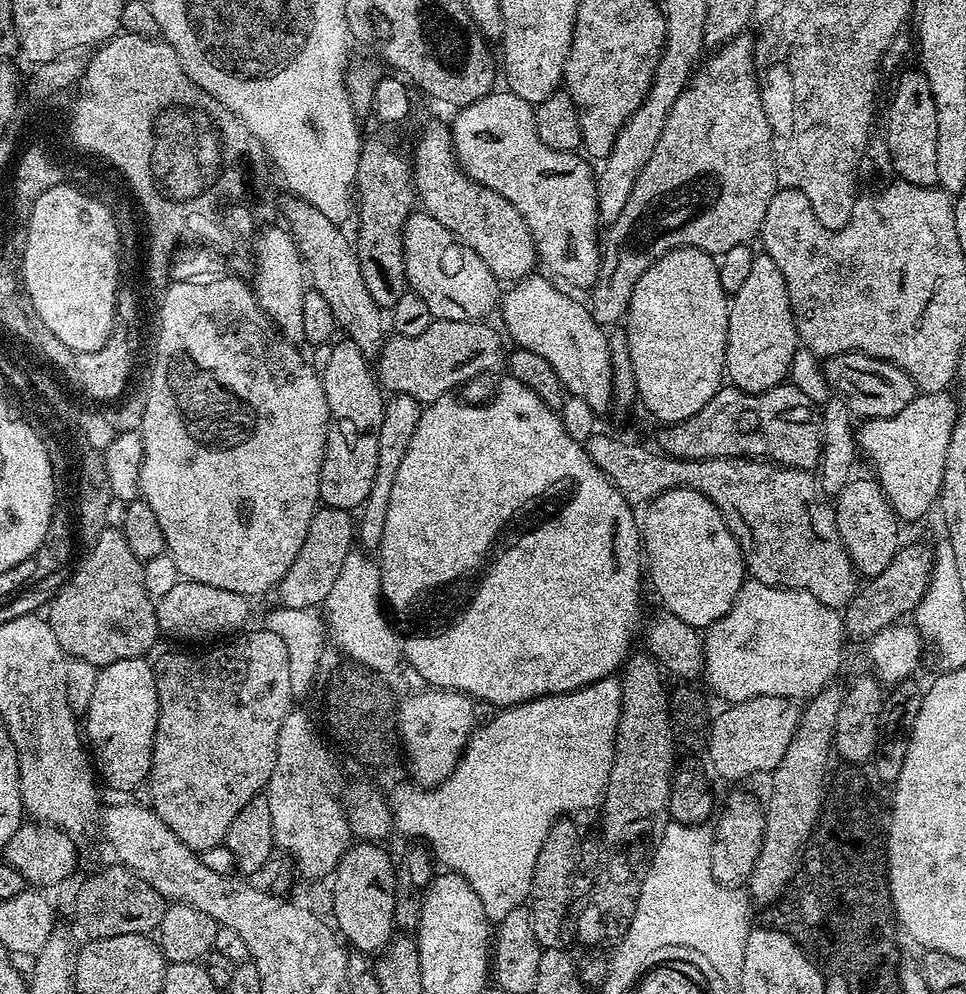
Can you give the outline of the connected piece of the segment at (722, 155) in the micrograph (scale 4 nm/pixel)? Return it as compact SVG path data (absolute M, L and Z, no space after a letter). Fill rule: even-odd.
M741 34L736 36L733 40L726 41L725 44L721 44L719 48L715 49L712 57L705 59L703 63L697 67L693 77L688 81L688 86L685 88L684 92L678 98L678 102L674 102L674 106L670 110L670 114L666 118L666 126L662 126L662 138L658 138L658 146L654 146L654 154L650 154L650 162L646 162L646 166L642 170L642 174L638 174L638 178L634 182L634 190L630 190L630 198L626 198L626 206L622 206L622 214L618 214L618 218L612 225L607 229L606 239L602 244L602 255L600 257L600 273L596 279L596 283L592 285L590 289L590 295L592 295L592 300L590 299L591 308L590 311L596 323L601 326L612 326L615 320L623 321L625 319L628 303L630 302L630 294L634 290L634 286L638 282L638 278L642 274L646 274L646 270L650 267L654 261L658 258L662 258L667 252L673 252L676 248L700 248L704 252L711 252L713 254L719 254L730 250L730 246L738 246L739 244L746 244L756 239L761 235L762 229L764 227L764 219L766 218L766 206L770 206L770 198L774 198L774 194L778 190L778 181L776 179L776 159L772 156L772 124L768 120L768 112L764 109L764 97L762 95L762 80L756 77L756 64L758 68L758 44L755 39L752 40L748 37L748 34ZM696 212L704 212L704 220L696 220ZM668 228L684 228L684 232L668 232Z

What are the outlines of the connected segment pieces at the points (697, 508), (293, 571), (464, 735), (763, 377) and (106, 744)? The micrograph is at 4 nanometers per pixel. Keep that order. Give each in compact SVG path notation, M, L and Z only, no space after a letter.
M693 488L666 490L647 505L646 511L648 525L645 523L642 528L642 548L646 553L647 575L652 575L652 584L671 615L682 618L694 629L707 630L734 607L746 579L746 557L736 536L728 529L720 509Z
M317 508L306 534L306 542L302 542L302 550L298 550L298 558L294 558L290 570L280 579L279 603L285 608L323 605L330 590L334 590L334 582L338 582L338 574L342 574L342 562L346 562L346 554L353 550L353 513L346 508Z
M424 690L413 696L401 699L398 704L398 740L402 745L402 756L408 759L408 772L416 779L415 783L425 790L431 790L441 784L459 763L474 731L472 724L473 701L465 693L447 690Z
M757 254L750 275L742 286L731 297L728 306L728 345L724 355L724 371L731 387L741 388L744 392L768 392L789 379L791 363L794 362L798 349L796 335L796 319L792 316L790 298L786 290L786 282L782 278L782 270L774 266L774 258L766 254Z
M147 659L119 660L97 671L94 698L90 698L86 713L88 721L83 721L82 728L99 779L114 791L139 789L139 784L149 779L159 713L156 673Z

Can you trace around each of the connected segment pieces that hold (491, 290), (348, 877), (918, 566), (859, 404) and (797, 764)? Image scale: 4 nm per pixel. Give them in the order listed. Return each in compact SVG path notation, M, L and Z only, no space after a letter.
M423 210L413 211L404 227L404 279L438 320L483 321L497 311L502 300L501 285L490 266L462 243L456 233L446 230L438 218Z
M353 843L342 854L331 877L332 912L336 915L337 924L335 927L349 945L353 944L357 953L379 954L388 947L388 942L394 935L397 865L382 847L384 846L379 843Z
M905 543L896 556L882 570L882 574L871 577L868 584L859 589L856 597L843 609L844 630L849 637L856 640L871 641L883 628L891 628L897 622L911 617L923 595L926 594L928 583L931 580L933 564L933 549L923 548L920 544Z
M843 352L827 357L822 365L831 391L843 400L849 413L856 418L881 420L893 416L906 410L906 406L910 406L910 402L918 394L917 386L910 374L906 374L906 370L889 360L868 356L865 352Z
M833 682L823 688L817 696L803 705L800 724L782 762L772 769L772 797L768 800L768 808L763 809L765 816L765 834L762 838L761 852L754 862L747 877L747 891L751 899L765 906L771 906L788 890L788 885L796 878L800 865L796 860L796 848L804 844L804 836L808 836L808 828L812 828L812 820L824 811L826 795L824 783L828 780L828 759L833 759L836 743L836 727L838 726L838 710L842 710L845 689Z

